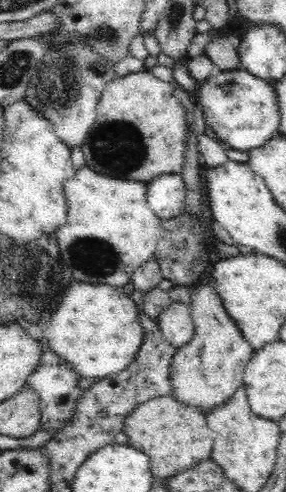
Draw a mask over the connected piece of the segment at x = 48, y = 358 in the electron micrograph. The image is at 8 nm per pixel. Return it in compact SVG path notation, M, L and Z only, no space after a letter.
M42 341L42 355L40 355L39 365L31 371L27 379L27 386L31 387L39 397L41 409L40 429L48 430L56 436L56 433L64 427L66 421L72 419L75 413L76 401L80 399L83 391L78 390L76 384L78 372L67 362L56 355L50 346Z

